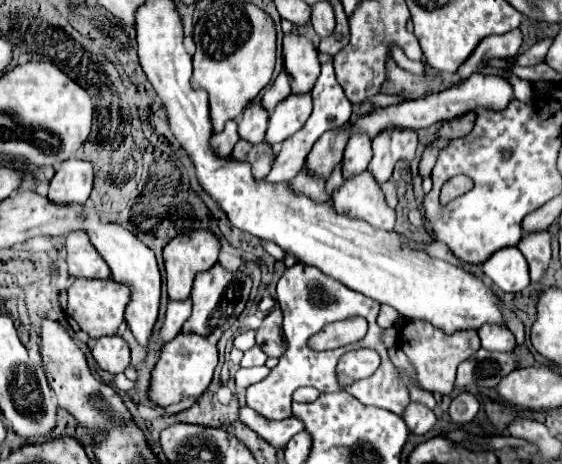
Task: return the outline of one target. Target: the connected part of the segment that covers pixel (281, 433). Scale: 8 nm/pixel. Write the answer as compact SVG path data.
M248 405L240 409L240 419L244 421L244 425L248 425L252 431L256 431L262 439L266 439L274 447L284 447L296 433L304 429L304 423L300 423L296 415L284 421L270 421L270 419L264 419L260 413L256 413Z

